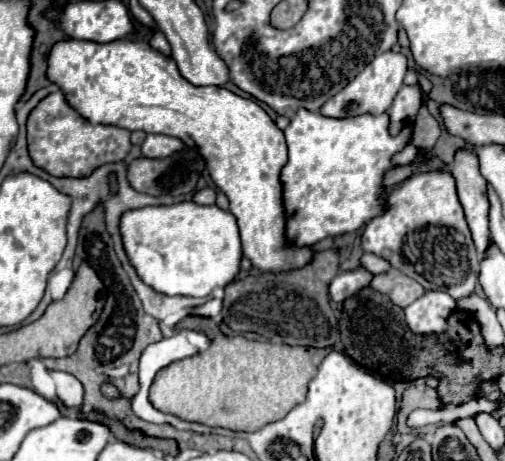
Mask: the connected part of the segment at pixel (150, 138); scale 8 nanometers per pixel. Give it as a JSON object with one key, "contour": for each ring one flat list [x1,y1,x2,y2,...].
{"contour":[[148,134,144,144,142,144,142,156,146,158,166,158,168,154,182,150,184,142,174,136,164,136,164,134]]}

